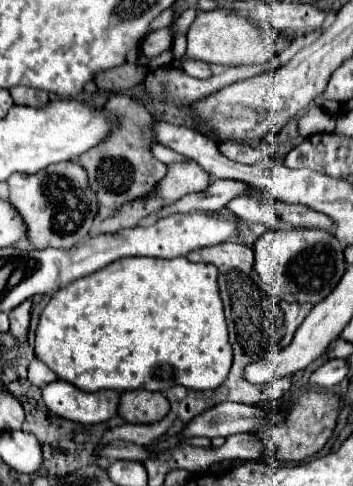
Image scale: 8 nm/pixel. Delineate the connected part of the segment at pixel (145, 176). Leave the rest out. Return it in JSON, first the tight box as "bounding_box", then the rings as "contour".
{"bounding_box":[77,95,167,209],"contour":[[[113,95],[105,109],[109,113],[117,113],[121,119],[121,127],[115,129],[105,141],[87,153],[79,155],[77,161],[89,171],[89,187],[97,191],[99,203],[109,209],[119,209],[125,203],[145,199],[145,195],[153,195],[159,181],[167,173],[167,165],[157,161],[151,153],[151,147],[157,143],[153,137],[155,117],[147,111],[145,103],[131,95]]]}

